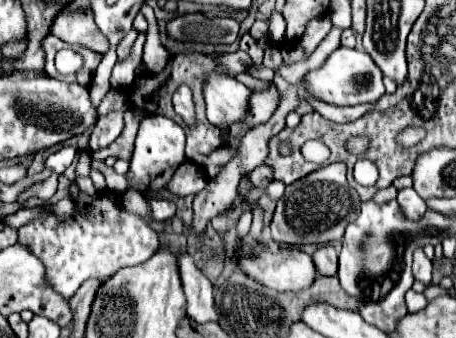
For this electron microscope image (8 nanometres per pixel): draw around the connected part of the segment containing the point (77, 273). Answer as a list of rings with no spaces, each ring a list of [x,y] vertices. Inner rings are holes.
[[[75,182],[69,186],[69,196],[73,198],[77,212],[63,216],[49,212],[41,218],[33,218],[17,230],[17,242],[27,246],[29,252],[43,262],[47,286],[51,286],[65,300],[71,300],[79,286],[89,278],[107,278],[121,268],[137,266],[151,258],[151,254],[159,248],[159,236],[149,222],[165,222],[175,214],[175,204],[171,200],[149,196],[145,200],[151,206],[151,214],[149,218],[143,218],[127,210],[117,194],[105,190],[89,196],[81,192]]]

